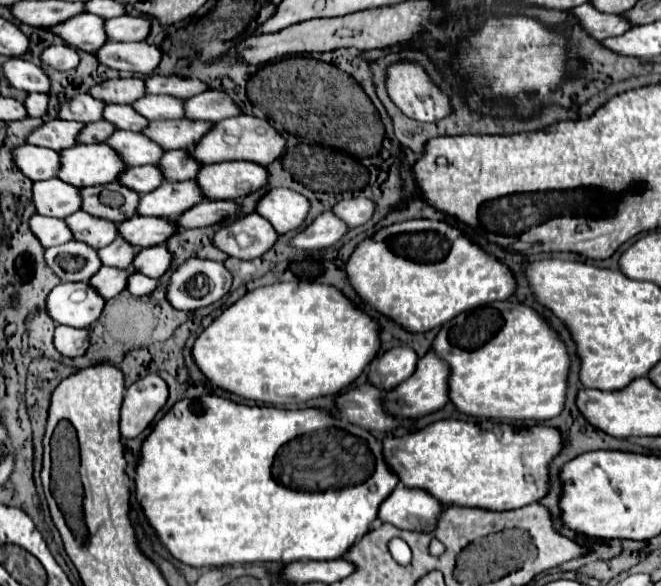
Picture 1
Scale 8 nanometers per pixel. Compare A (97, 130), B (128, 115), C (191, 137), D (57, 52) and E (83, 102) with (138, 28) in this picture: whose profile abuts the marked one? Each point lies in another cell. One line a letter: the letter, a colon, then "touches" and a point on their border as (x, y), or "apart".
A: apart
B: apart
C: apart
D: apart
E: apart

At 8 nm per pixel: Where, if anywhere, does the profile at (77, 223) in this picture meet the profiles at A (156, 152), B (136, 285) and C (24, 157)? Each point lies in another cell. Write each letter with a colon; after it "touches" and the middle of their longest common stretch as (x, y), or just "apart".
A: apart
B: apart
C: apart

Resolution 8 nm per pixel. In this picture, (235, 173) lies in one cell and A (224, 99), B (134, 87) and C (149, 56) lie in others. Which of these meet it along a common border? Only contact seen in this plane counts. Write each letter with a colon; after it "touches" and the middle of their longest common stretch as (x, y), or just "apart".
A: apart
B: apart
C: apart

